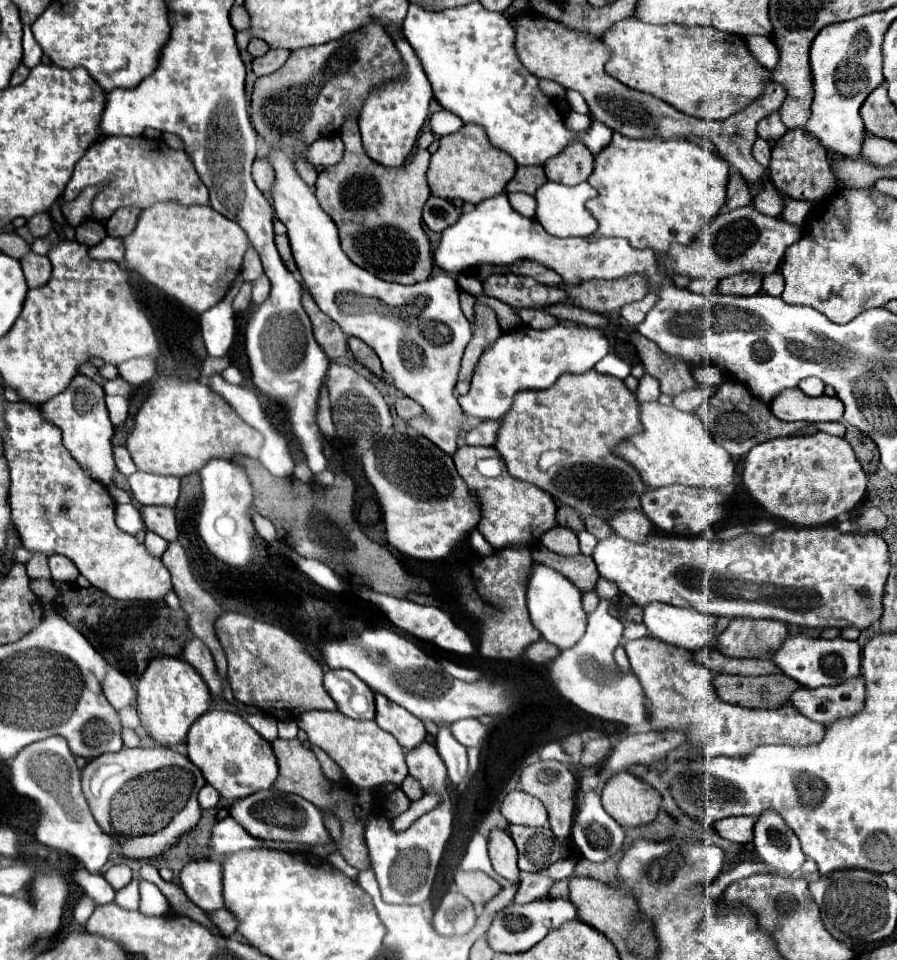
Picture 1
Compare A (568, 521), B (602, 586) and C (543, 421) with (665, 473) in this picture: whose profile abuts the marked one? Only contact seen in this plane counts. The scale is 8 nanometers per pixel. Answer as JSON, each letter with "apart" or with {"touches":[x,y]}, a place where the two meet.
{"A":"apart","B":"apart","C":{"touches":[626,458]}}

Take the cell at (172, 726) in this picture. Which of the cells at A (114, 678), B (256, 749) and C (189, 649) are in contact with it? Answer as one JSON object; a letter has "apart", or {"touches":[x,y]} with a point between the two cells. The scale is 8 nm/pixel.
{"A":{"touches":[134,690]},"B":{"touches":[193,723]},"C":{"touches":[198,672]}}

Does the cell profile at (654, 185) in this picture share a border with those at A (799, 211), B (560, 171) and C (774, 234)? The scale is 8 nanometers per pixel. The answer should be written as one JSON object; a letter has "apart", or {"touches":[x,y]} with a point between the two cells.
{"A":"apart","B":{"touches":[592,170]},"C":{"touches":[685,244]}}

